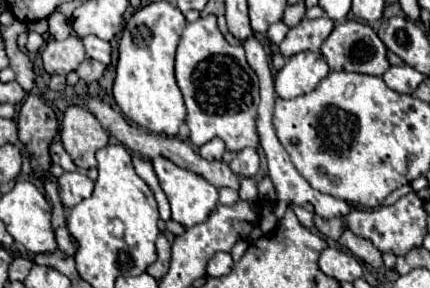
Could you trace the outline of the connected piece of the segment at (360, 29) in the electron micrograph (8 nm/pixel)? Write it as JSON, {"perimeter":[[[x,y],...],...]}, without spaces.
{"perimeter":[[[358,21],[336,23],[332,35],[328,35],[328,39],[322,43],[320,53],[322,53],[322,57],[326,59],[326,63],[332,71],[384,75],[384,71],[390,67],[390,63],[386,59],[386,47],[380,41],[380,37],[374,33],[374,29],[370,25],[364,25],[364,23],[358,23]]]}

